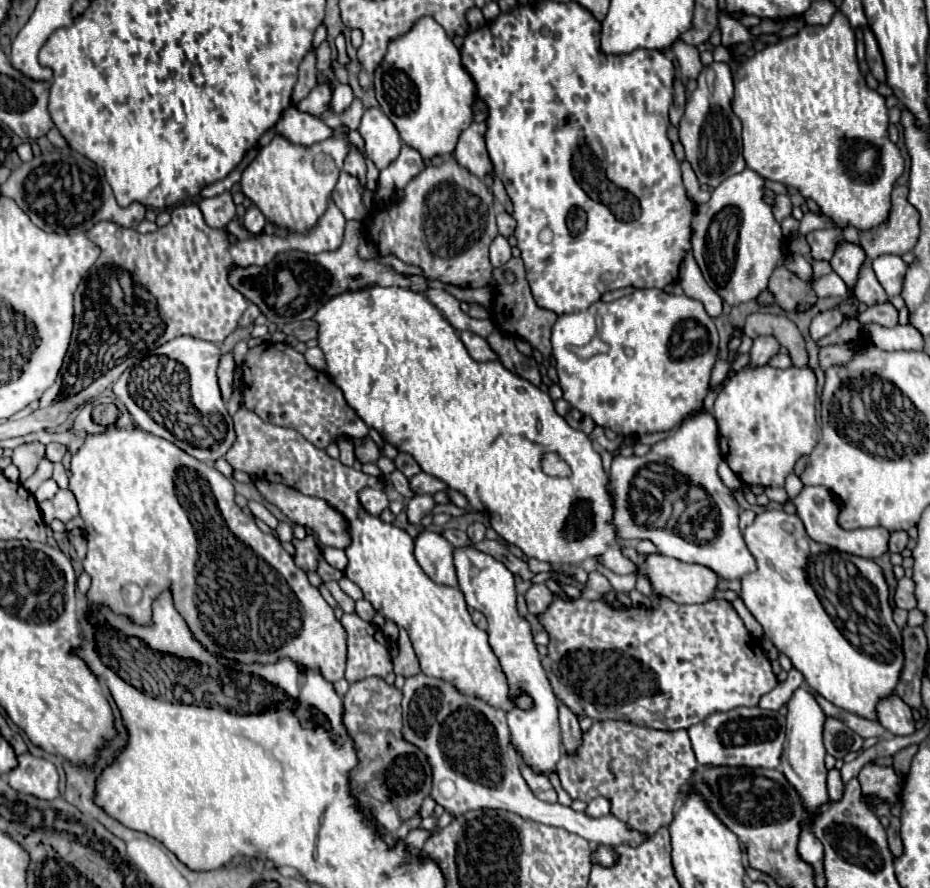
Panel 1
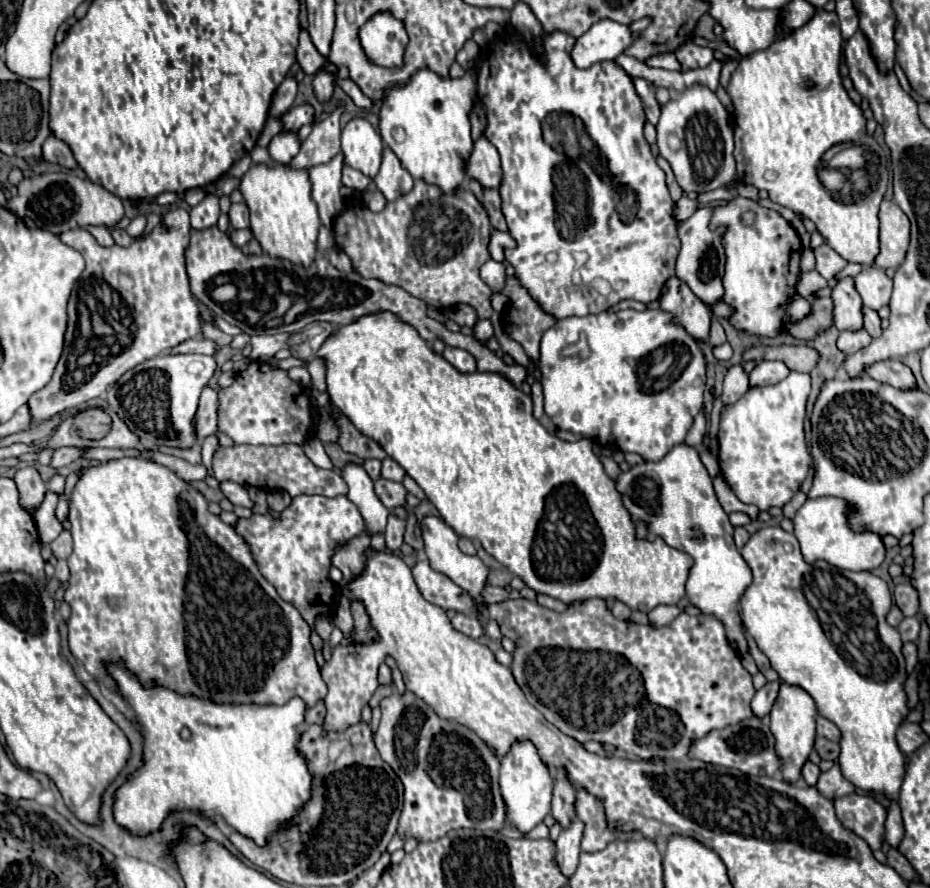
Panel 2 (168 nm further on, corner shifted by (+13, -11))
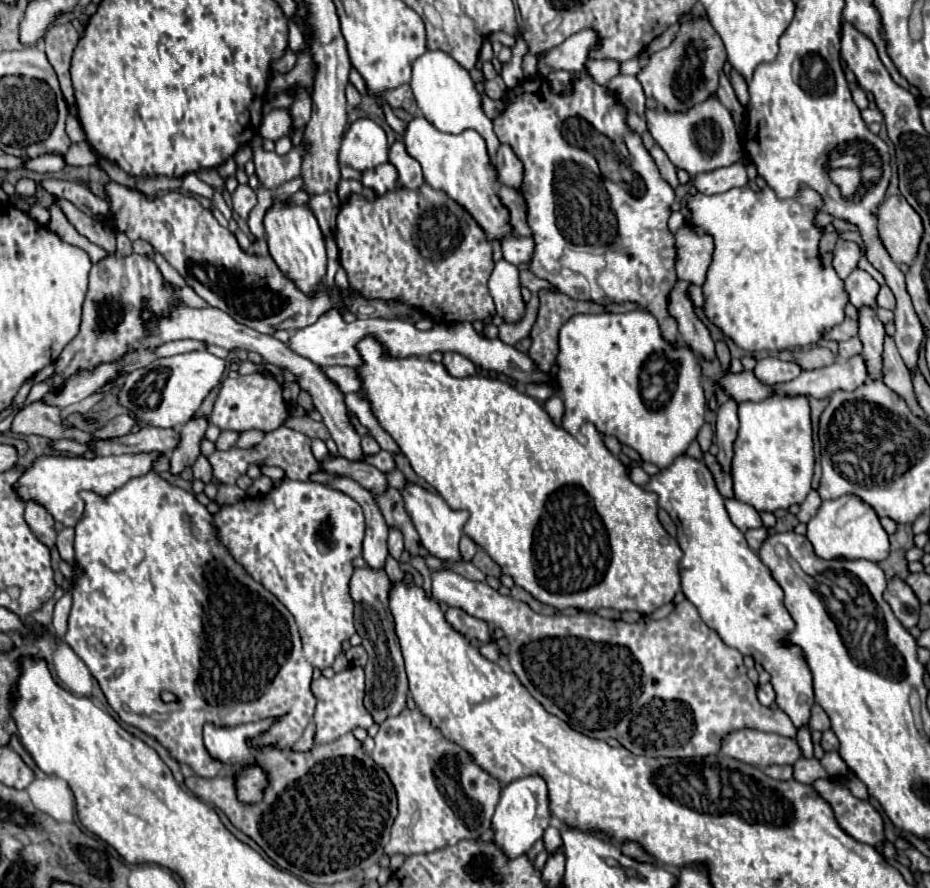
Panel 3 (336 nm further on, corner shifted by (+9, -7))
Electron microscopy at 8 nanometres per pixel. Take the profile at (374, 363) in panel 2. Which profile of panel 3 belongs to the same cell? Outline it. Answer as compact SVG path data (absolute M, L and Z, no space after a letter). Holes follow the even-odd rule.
M364 338L358 344L360 356L364 360L364 366L360 366L360 376L364 382L364 396L368 398L368 402L372 404L372 412L378 418L380 426L396 440L396 444L400 446L400 450L404 452L404 456L410 460L414 472L424 478L430 486L436 488L436 492L444 498L444 502L452 508L452 510L468 510L470 518L464 526L466 536L470 536L478 546L482 546L488 556L500 566L500 570L508 576L512 576L514 584L524 588L526 592L532 594L532 598L536 598L542 604L548 604L552 608L578 608L584 612L596 612L600 608L614 608L614 610L636 610L640 614L652 614L656 608L672 602L674 594L680 590L680 558L682 558L682 550L676 542L676 538L672 538L662 524L658 522L656 510L656 496L652 492L646 492L644 488L636 486L630 480L630 468L626 468L604 444L600 432L596 432L596 428L592 424L584 424L580 434L586 436L586 444L580 444L576 436L572 436L570 432L566 432L562 426L556 426L552 422L552 418L548 416L548 412L544 410L544 406L530 398L528 394L518 392L516 388L512 388L506 382L500 382L496 378L484 378L484 376L468 376L468 378L454 378L446 372L446 368L442 364L436 364L432 360L424 360L424 358L390 358L382 352L382 346L374 340L374 338Z

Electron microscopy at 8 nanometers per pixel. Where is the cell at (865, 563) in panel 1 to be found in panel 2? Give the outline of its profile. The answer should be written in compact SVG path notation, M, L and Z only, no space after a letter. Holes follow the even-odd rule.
M766 526L750 536L744 548L740 548L740 554L754 576L752 584L740 598L742 622L748 634L768 656L780 680L808 692L816 702L818 714L840 728L842 774L866 792L884 792L888 798L898 798L904 778L904 754L898 750L894 734L902 718L908 714L904 694L906 670L904 656L900 652L900 634L886 622L886 614L892 606L886 582L872 572L850 572L850 582L854 582L870 602L870 612L874 614L878 632L886 632L888 662L884 664L884 658L880 658L876 680L872 680L860 676L840 658L808 606L802 594L802 576L810 570L810 564L804 562L794 534L784 532L780 526Z

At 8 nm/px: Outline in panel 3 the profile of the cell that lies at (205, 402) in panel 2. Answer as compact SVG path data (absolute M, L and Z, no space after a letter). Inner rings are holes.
M194 418L180 430L180 446L170 454L170 472L178 476L186 466L192 466L200 456L200 438L208 428L206 418Z

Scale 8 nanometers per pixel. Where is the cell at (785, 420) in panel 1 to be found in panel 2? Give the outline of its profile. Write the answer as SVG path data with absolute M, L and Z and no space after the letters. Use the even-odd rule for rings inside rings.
M790 372L784 380L772 386L754 386L738 402L722 406L720 412L720 430L718 430L718 464L722 478L734 490L734 494L746 502L756 504L760 510L770 506L784 506L800 488L808 476L812 458L804 440L804 416L806 400L810 394L810 376L802 372Z

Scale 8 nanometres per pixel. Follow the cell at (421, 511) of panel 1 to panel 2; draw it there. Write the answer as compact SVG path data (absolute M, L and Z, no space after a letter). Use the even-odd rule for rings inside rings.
M390 514L388 516L388 526L384 530L388 550L392 550L392 552L400 550L400 546L404 542L404 530L406 530L406 520L400 518L400 516L396 516L396 514Z

